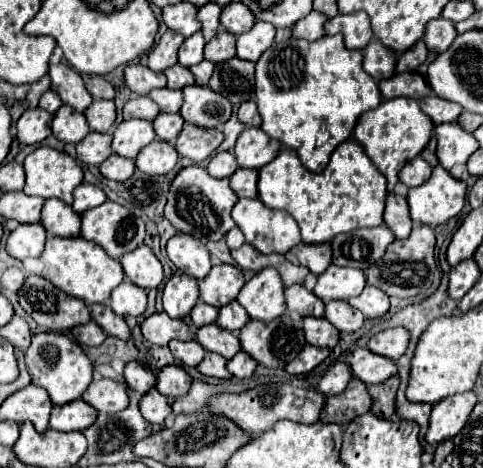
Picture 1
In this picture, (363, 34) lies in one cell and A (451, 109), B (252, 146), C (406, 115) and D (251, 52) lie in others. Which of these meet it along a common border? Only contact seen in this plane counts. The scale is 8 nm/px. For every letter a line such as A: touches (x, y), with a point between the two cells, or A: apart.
A: apart
B: apart
C: apart
D: apart

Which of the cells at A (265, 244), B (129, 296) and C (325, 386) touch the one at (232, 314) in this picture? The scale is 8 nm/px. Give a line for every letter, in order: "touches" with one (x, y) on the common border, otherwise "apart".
A: apart
B: apart
C: apart

